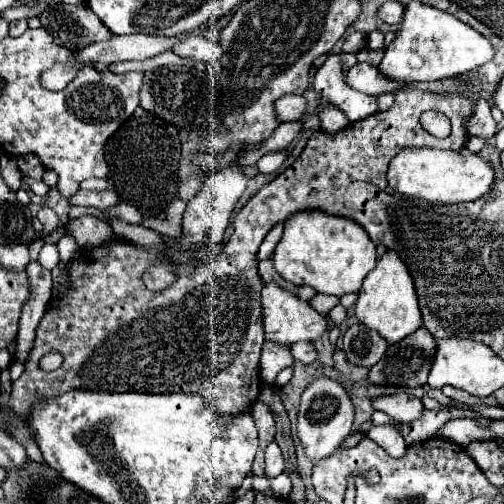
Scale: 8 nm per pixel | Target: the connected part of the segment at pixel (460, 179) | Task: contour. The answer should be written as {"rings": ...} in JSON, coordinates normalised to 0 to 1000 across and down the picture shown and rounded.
{"rings":[[[800,296],[792,300],[768,339],[772,371],[812,395],[843,395],[851,403],[919,403],[958,391],[974,363],[982,359],[982,339],[970,319],[935,304],[931,296],[915,300],[879,300],[879,296]]]}

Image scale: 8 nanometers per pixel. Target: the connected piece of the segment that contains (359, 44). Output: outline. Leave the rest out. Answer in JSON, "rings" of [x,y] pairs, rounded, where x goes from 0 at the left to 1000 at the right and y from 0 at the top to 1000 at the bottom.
{"rings":[[[702,63],[685,75],[681,101],[708,103],[718,97],[724,85],[724,69],[714,63]]]}

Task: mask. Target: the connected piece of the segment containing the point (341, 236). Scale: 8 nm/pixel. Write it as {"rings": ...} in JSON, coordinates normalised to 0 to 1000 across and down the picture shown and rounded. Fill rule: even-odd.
{"rings":[[[601,419],[565,438],[565,462],[546,490],[542,518],[550,542],[581,565],[613,565],[629,581],[681,589],[716,573],[720,554],[748,526],[748,502],[728,462],[704,438],[633,419]]]}

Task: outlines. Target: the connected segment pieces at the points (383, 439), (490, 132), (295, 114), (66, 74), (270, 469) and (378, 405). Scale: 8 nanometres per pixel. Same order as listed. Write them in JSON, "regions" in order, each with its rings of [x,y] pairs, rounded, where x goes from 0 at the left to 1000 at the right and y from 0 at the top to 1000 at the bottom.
{"regions":[[[[772,839],[772,843],[740,843],[732,851],[728,867],[740,871],[744,879],[752,879],[780,907],[796,907],[804,899],[808,879],[804,879],[792,847],[780,843],[780,839]]],[[[942,196],[942,224],[927,232],[923,256],[938,272],[974,276],[986,264],[986,244],[974,232],[974,212],[966,196]]],[[[562,188],[554,200],[546,200],[546,228],[554,232],[554,244],[593,240],[605,216],[609,200],[601,188]]],[[[109,129],[109,133],[101,133],[97,141],[85,145],[85,169],[93,169],[93,177],[117,181],[117,177],[125,177],[145,153],[149,153],[149,133]]],[[[542,875],[542,879],[534,879],[530,883],[530,891],[526,891],[526,942],[530,946],[546,946],[546,942],[554,942],[554,938],[562,938],[562,931],[565,931],[565,919],[562,919],[562,907],[558,907],[558,891],[554,891],[554,883]]],[[[812,780],[748,788],[748,792],[740,792],[740,808],[752,815],[764,815],[776,831],[784,831],[788,839],[800,839],[800,843],[827,835],[843,815],[839,796]]]]}

